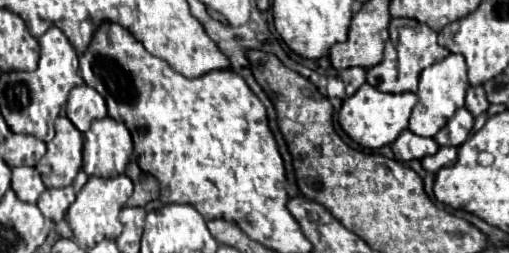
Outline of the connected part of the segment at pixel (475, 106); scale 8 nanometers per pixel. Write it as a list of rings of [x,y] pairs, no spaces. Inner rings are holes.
[[[469,86],[467,98],[465,98],[465,108],[469,108],[469,112],[473,112],[473,116],[479,116],[481,112],[485,112],[489,108],[483,86]]]

